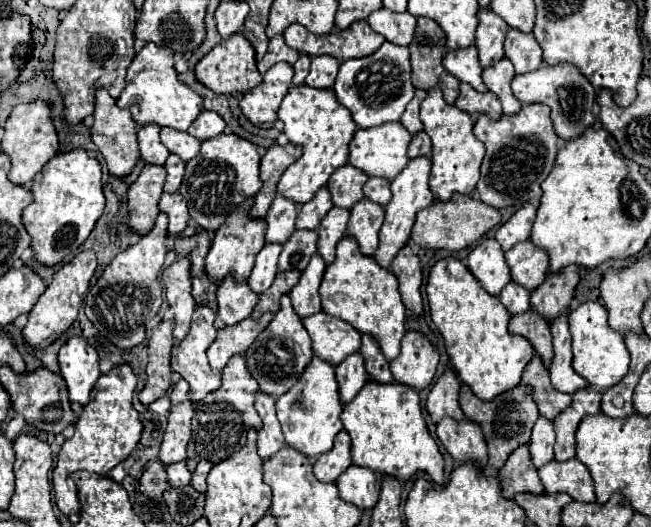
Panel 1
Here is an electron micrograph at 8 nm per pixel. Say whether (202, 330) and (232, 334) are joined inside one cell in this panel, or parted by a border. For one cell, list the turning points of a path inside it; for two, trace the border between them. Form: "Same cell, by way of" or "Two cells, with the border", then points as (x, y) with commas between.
Two cells, with the border (218, 331), (215, 341), (213, 341), (211, 345), (209, 345), (206, 354), (211, 369), (213, 369), (215, 373), (221, 374)

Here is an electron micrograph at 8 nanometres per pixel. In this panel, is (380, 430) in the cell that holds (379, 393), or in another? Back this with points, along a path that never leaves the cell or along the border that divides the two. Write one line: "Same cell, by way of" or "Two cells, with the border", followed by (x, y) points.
Same cell, by way of (379, 406), (377, 417), (381, 429)

